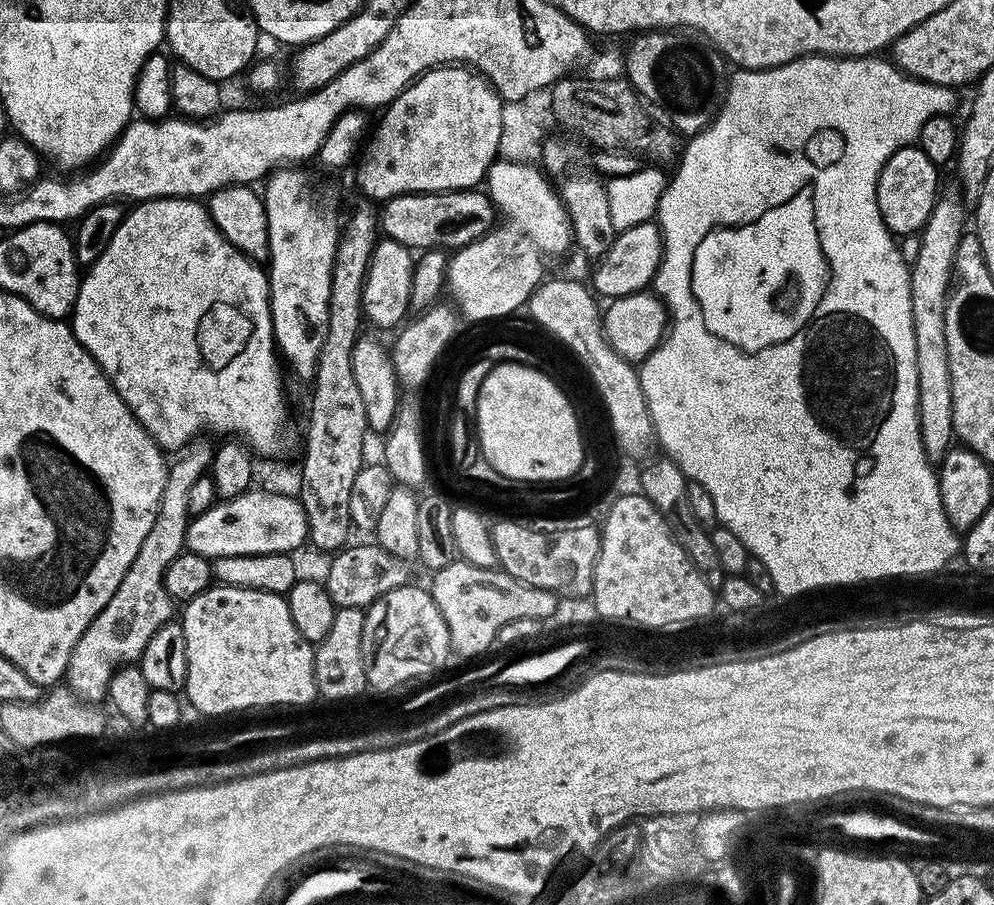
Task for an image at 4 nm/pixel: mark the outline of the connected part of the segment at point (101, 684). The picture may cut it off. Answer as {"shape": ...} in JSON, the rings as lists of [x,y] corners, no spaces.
{"shape":[[[193,442],[179,453],[180,458],[171,461],[168,477],[162,490],[160,509],[156,515],[154,526],[150,526],[150,534],[146,534],[146,542],[138,550],[130,570],[122,578],[116,593],[106,602],[106,606],[90,622],[90,626],[78,638],[74,650],[70,654],[70,662],[66,673],[66,684],[72,687],[71,695],[85,702],[100,702],[108,695],[108,683],[118,669],[132,666],[139,661],[146,650],[150,638],[158,634],[158,618],[156,612],[162,606],[156,606],[160,596],[156,594],[156,574],[167,568],[164,562],[170,562],[174,554],[185,551],[188,539],[188,491],[200,476],[205,475],[214,457],[213,445]]]}

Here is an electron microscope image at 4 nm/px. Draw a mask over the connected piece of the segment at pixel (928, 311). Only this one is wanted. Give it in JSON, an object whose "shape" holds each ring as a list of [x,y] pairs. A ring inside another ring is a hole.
{"shape":[[[943,198],[935,201],[926,219],[928,224],[926,220],[919,237],[920,249],[916,252],[916,261],[913,259],[910,264],[914,352],[918,362],[918,426],[922,434],[922,446],[929,461],[940,462],[953,447],[956,434],[954,396],[950,390],[950,358],[946,354],[944,299],[948,296],[948,277],[952,273],[954,250],[966,225],[959,206],[954,201]]]}

